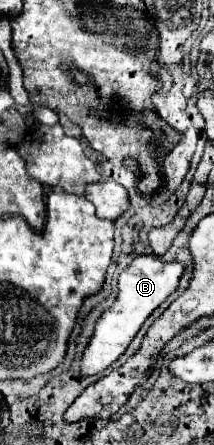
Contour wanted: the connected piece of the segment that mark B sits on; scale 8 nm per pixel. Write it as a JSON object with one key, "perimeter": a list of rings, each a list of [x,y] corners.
{"perimeter":[[[157,255],[137,257],[125,271],[119,275],[119,295],[111,309],[107,309],[95,325],[93,339],[89,341],[85,355],[81,359],[81,375],[97,375],[117,361],[145,323],[145,319],[177,289],[185,265],[179,261],[163,261]]]}

